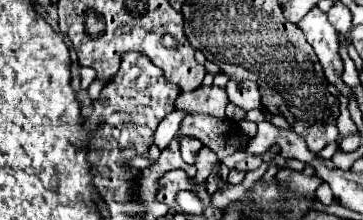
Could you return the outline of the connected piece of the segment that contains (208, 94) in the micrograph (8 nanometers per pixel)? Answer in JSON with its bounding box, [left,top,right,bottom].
[177,86,229,118]

